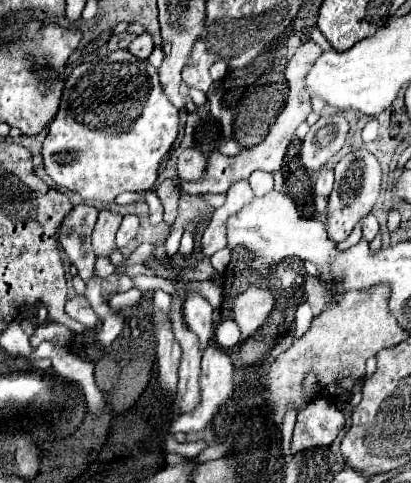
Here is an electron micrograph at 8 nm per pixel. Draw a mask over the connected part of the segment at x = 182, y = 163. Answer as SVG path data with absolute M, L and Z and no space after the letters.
M187 149L177 159L177 177L181 181L197 181L207 171L207 155L199 149Z

